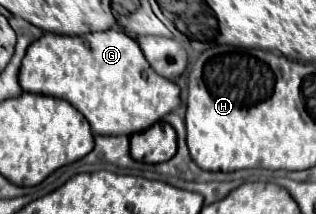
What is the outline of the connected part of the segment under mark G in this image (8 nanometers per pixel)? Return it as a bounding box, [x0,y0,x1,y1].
[19,29,181,135]

